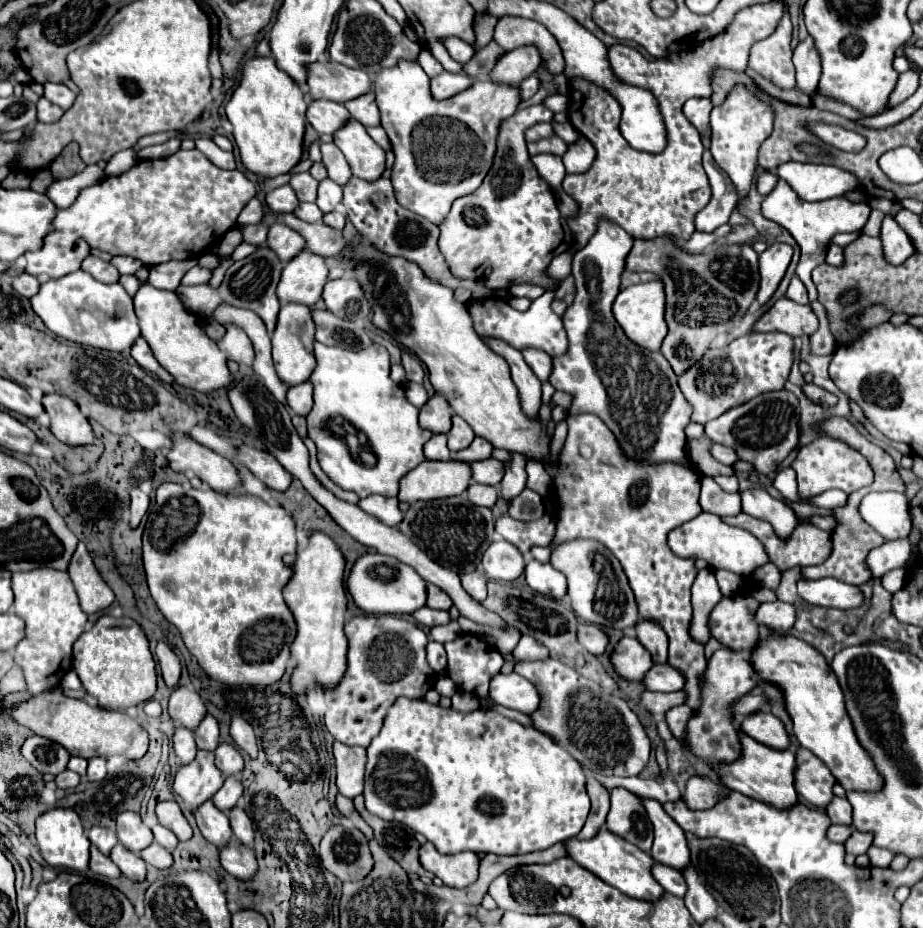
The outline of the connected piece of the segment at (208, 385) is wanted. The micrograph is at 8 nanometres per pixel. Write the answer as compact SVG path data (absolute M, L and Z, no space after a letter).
M142 284L134 296L134 310L140 322L142 338L150 344L154 358L166 372L170 372L176 384L208 394L220 388L228 388L234 382L234 374L228 368L228 354L218 346L218 342L210 340L206 332L202 332L200 318L182 304L176 292Z

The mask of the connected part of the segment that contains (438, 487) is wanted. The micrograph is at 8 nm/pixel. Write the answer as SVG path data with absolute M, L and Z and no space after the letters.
M424 460L400 480L400 502L434 500L462 494L470 484L470 466L466 462L430 462Z

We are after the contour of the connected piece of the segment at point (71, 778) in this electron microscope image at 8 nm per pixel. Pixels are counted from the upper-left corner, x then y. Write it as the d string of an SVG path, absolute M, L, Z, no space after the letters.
M64 770L64 772L60 772L60 774L56 776L58 788L64 788L64 790L78 786L78 782L80 782L80 776L78 776L76 772L72 772L72 770Z

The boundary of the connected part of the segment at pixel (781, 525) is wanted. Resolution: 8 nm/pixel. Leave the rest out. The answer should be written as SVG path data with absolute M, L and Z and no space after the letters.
M762 488L742 490L740 498L742 498L742 512L770 522L776 534L782 538L788 538L794 530L794 524L798 524L794 512L790 512L790 508L786 508L784 502L772 498Z

